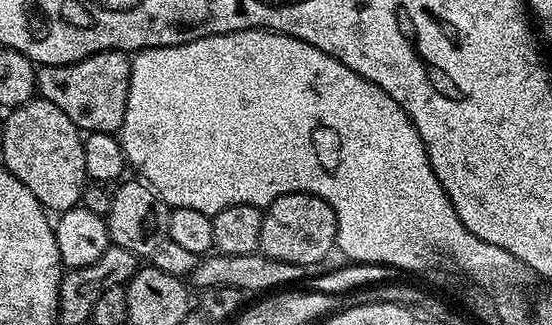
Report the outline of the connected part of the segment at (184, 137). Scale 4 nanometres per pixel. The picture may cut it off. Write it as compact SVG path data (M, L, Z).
M265 29L233 31L227 35L200 37L196 41L181 43L175 47L147 47L145 51L137 52L130 61L128 105L124 109L120 142L127 164L138 170L137 178L152 188L159 199L171 209L200 209L200 213L212 217L220 213L220 209L245 203L265 209L272 201L276 201L276 197L284 197L288 193L312 193L328 201L328 205L332 205L332 213L336 213L337 250L342 250L347 255L347 260L355 263L377 263L392 269L404 257L404 252L411 244L428 241L440 241L450 251L472 251L480 245L480 237L471 233L464 221L456 217L456 209L452 209L452 201L448 193L444 193L428 161L424 141L420 141L420 133L416 133L414 122L407 117L404 109L400 109L400 105L392 101L392 97L388 97L388 93L380 89L380 85L372 85L372 81L360 77L360 73L352 73L352 69L336 61L336 57L328 57L328 53L308 45L303 39L294 39L291 35L279 35L276 31Z

